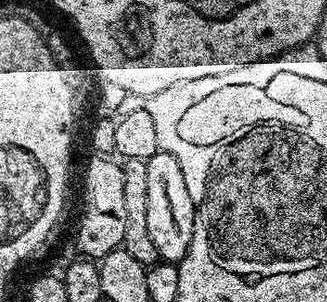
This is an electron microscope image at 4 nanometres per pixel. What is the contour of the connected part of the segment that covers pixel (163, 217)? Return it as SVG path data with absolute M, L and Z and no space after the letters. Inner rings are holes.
M162 150L146 161L146 226L163 262L179 264L186 257L194 237L194 201L186 193L186 179L178 161Z

